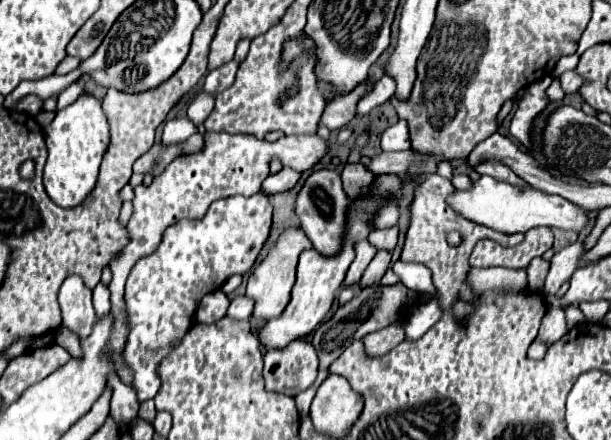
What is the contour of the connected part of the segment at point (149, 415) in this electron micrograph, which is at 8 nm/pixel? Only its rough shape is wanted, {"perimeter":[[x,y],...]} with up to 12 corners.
{"perimeter":[[154,400],[142,402],[138,417],[152,423],[157,410]]}

